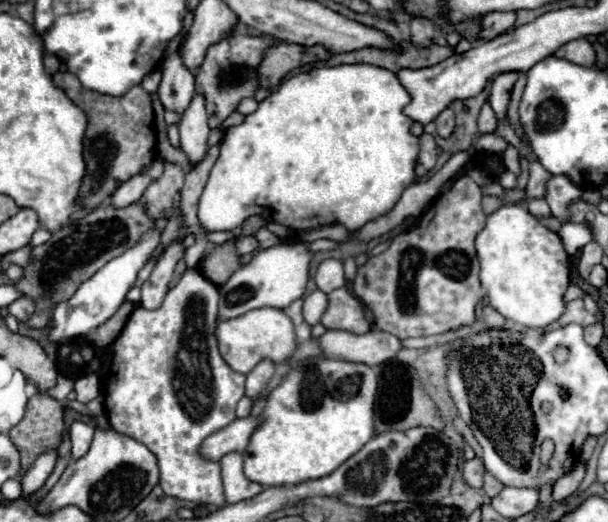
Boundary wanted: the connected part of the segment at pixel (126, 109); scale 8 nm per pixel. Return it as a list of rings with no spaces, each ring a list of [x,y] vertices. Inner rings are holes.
[[[58,71],[52,75],[52,79],[88,115],[88,129],[84,137],[84,159],[88,169],[80,189],[80,205],[82,209],[96,209],[116,191],[122,181],[144,171],[156,157],[154,111],[150,95],[140,85],[132,87],[122,97],[102,95],[98,91],[84,89],[76,75],[68,71]]]

